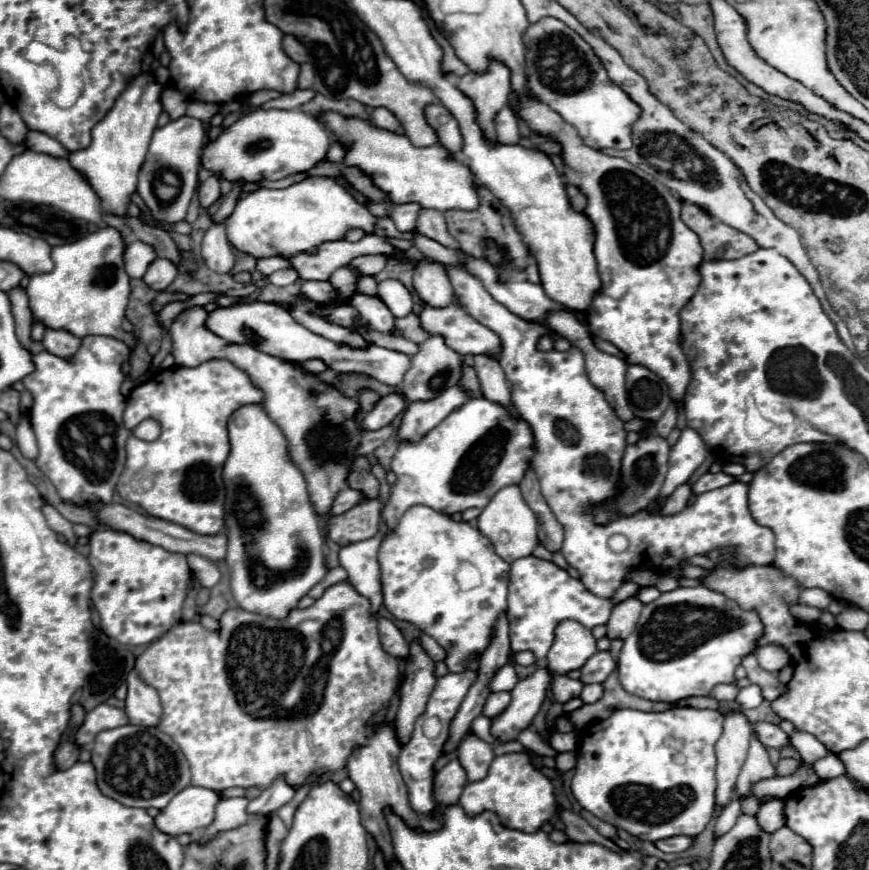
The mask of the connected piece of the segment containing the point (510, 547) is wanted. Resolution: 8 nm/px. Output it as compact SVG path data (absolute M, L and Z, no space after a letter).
M518 485L504 487L492 497L492 501L484 507L482 515L478 517L478 529L484 537L490 539L490 543L494 545L494 551L508 563L530 555L538 545L538 521L536 521L536 515L526 505L526 501L522 499Z

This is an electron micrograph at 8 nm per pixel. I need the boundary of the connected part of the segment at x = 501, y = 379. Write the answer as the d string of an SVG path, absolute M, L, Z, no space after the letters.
M474 355L474 371L480 381L482 395L486 399L506 403L506 407L510 407L510 411L514 411L514 415L518 415L518 411L514 409L514 405L510 401L510 391L506 387L506 375L504 375L500 363L496 359L492 359L490 355Z

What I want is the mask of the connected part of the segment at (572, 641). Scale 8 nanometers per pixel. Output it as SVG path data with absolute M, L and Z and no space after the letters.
M562 621L556 629L556 639L548 651L546 663L554 673L566 675L580 669L596 651L596 639L590 629L576 621Z

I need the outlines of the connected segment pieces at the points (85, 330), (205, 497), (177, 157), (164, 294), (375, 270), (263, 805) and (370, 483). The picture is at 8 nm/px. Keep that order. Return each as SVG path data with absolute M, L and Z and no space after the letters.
M104 227L94 233L88 233L86 237L58 245L52 249L52 261L54 269L50 273L32 275L26 287L26 293L30 295L30 307L34 311L34 319L42 321L46 327L66 327L66 331L74 331L74 335L110 335L120 341L124 341L130 349L136 347L136 337L132 333L126 333L122 329L124 309L128 305L130 295L130 277L124 269L124 251L126 241L114 227Z
M226 361L202 363L202 367L194 367L194 369L188 369L188 367L166 369L154 375L150 381L136 385L132 393L128 395L128 405L124 411L126 429L134 429L144 419L154 419L160 423L162 433L152 443L142 441L134 435L130 435L130 439L126 441L128 461L116 487L122 499L140 505L148 515L178 523L194 533L200 533L200 535L224 533L226 531L226 525L224 525L226 489L222 481L222 469L230 453L228 419L236 409L250 403L254 405L262 403L262 391L258 391L250 383L250 379L242 375L238 367Z
M182 115L174 121L168 121L164 127L158 127L152 135L146 161L138 177L138 195L144 199L152 217L160 223L178 223L184 221L188 205L194 197L200 171L200 153L204 145L204 127L198 119Z
M158 291L158 295L154 297L154 301L152 301L152 311L154 311L154 315L158 315L168 303L172 303L172 301L180 301L180 303L186 303L190 299L190 295L186 295L186 293L180 293L180 291L174 291L174 293L168 293L168 291Z
M362 255L362 257L356 257L352 259L352 267L356 267L362 275L378 275L384 265L386 265L388 257L386 255Z
M280 775L278 779L272 781L270 787L262 789L260 795L256 799L252 799L248 803L248 813L274 813L276 809L280 809L282 805L286 805L292 797L294 797L296 789L292 785L286 783L284 775Z
M370 455L356 457L354 471L350 473L350 487L358 487L360 491L366 491L366 497L370 497L370 499L376 499L378 497L380 481L372 473Z

